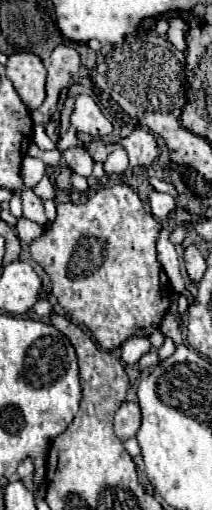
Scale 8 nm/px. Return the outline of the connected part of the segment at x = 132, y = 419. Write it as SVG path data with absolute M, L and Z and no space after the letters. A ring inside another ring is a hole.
M123 403L119 407L119 411L115 413L115 435L125 441L125 439L131 439L137 435L139 431L139 425L141 425L141 409L139 409L139 403Z

